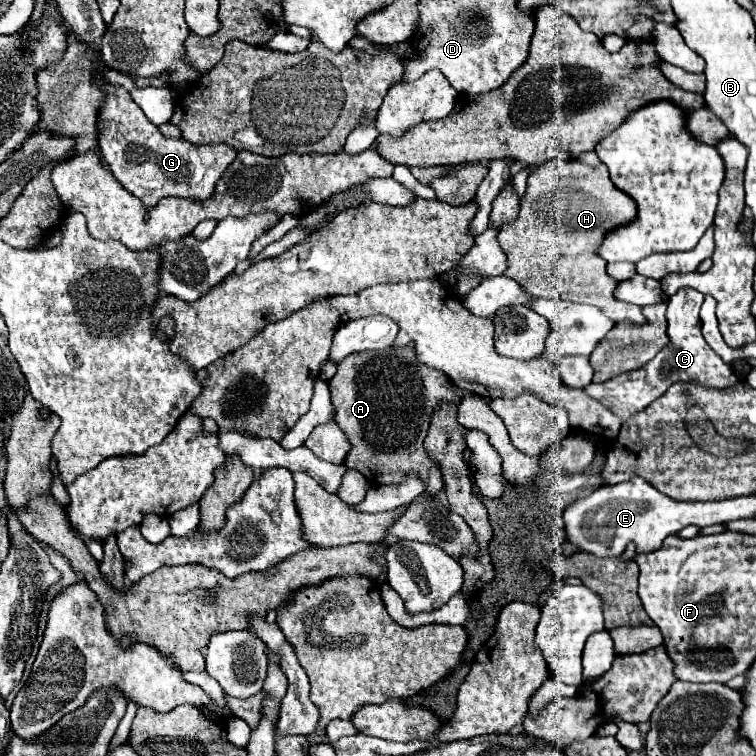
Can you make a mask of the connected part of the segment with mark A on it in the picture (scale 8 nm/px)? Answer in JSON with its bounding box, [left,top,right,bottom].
[328,347,460,495]

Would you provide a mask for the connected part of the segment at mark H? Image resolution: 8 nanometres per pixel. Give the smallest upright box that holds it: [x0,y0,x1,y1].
[498,159,644,325]

